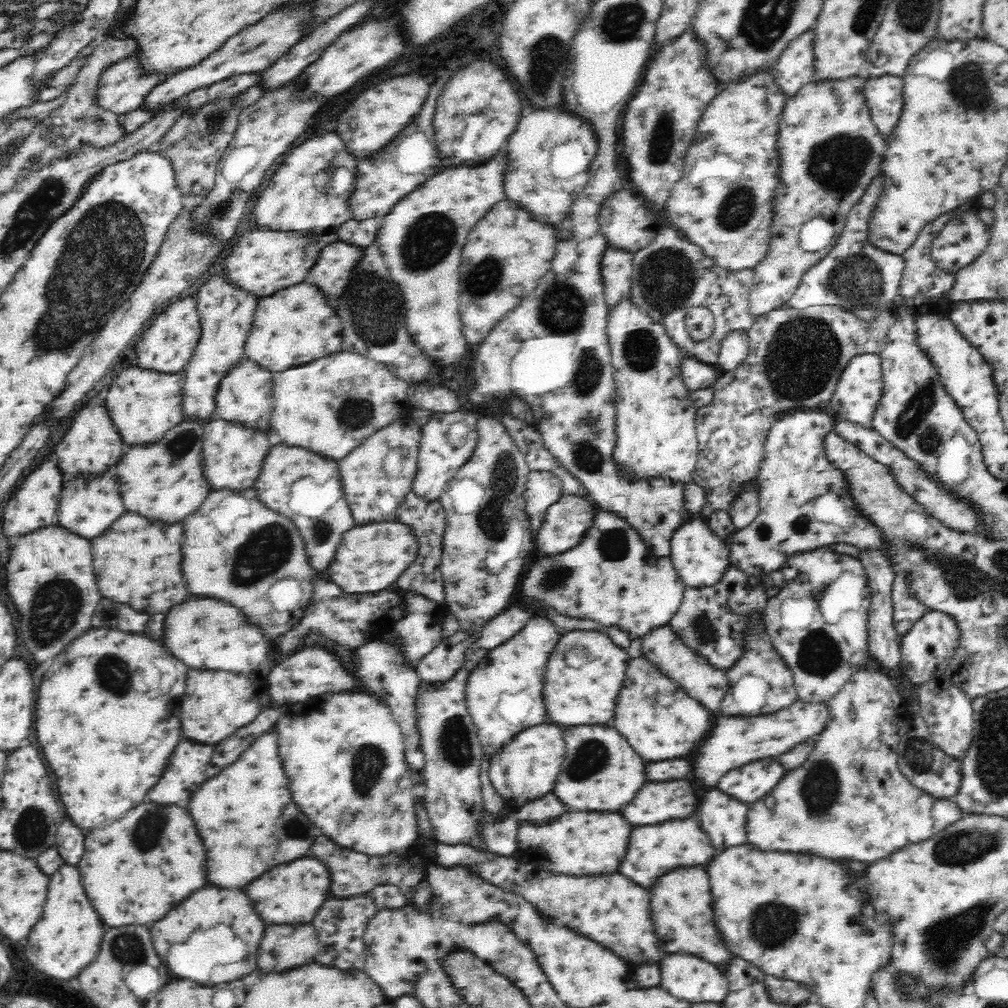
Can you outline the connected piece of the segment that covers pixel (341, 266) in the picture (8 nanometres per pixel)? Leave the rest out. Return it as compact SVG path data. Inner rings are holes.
M339 240L320 251L321 255L310 269L307 280L317 284L326 297L338 298L350 284L358 261L365 257L365 247Z

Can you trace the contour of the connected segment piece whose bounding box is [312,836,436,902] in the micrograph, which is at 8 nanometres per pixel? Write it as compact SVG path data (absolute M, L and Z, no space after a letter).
M320 836L314 841L312 846L314 856L322 860L330 872L332 872L332 886L330 890L334 892L333 898L353 897L364 895L380 885L394 885L400 889L400 894L404 895L406 902L410 902L412 895L416 892L416 886L424 880L428 872L422 872L421 860L424 864L436 864L435 858L421 858L420 849L412 846L405 852L390 852L386 855L366 855L358 853L347 847L338 846L331 838Z

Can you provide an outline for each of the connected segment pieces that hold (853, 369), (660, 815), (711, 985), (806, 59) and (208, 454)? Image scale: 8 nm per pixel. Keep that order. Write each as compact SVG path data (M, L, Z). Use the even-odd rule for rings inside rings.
M863 354L858 355L850 360L848 368L842 372L842 378L838 382L838 386L830 400L826 412L830 410L830 414L834 417L834 420L850 421L852 424L858 424L862 428L872 429L874 413L877 412L877 408L880 406L880 400L882 400L882 390L884 390L884 376L882 375L882 359L879 354Z
M688 780L650 782L642 786L636 800L622 808L630 824L650 826L672 818L688 818L698 810L698 796Z
M670 954L660 962L662 988L684 1002L721 1003L728 994L724 969L686 954Z
M815 32L801 34L777 58L771 73L782 92L795 95L805 84L814 80L814 38Z
M211 418L204 424L204 450L202 450L202 464L205 477L213 489L229 488L230 490L244 490L253 488L260 476L262 464L270 450L270 432L260 429L246 428L232 420Z

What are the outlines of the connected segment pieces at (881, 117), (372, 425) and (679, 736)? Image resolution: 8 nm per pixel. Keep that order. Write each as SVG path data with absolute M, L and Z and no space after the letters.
M869 76L865 97L876 128L885 136L894 132L904 108L904 83L899 76Z
M338 352L326 358L310 361L306 365L274 373L272 381L272 397L275 403L270 416L272 430L280 436L284 445L308 448L334 460L344 458L367 437L407 413L402 412L402 404L408 402L409 395L406 390L409 383L394 378L394 374L390 369L386 369L384 364L372 362L372 359L354 352Z
M642 654L640 658L630 660L626 684L622 686L622 692L618 696L616 718L610 726L618 728L618 732L626 736L638 756L652 762L660 762L682 758L698 750L700 742L708 738L714 722L709 708L704 708L700 702L682 690L676 680L659 670L657 664Z

